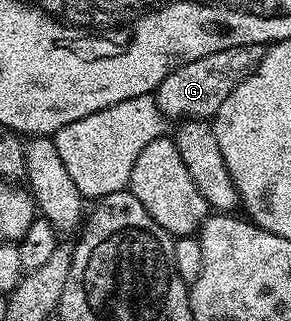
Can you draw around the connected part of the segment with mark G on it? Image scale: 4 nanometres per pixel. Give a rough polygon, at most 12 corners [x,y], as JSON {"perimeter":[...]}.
{"perimeter":[[231,45],[177,67],[155,98],[169,121],[212,120],[263,61]]}

